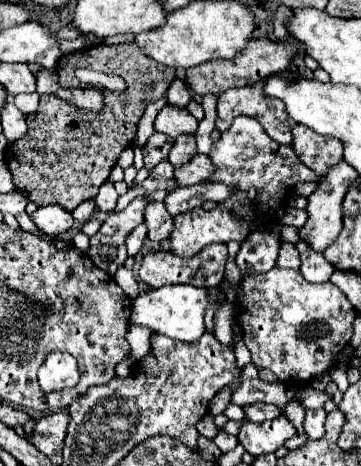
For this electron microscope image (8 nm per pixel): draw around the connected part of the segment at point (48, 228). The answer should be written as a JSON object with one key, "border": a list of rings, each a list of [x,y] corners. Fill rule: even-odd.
{"border":[[[61,205],[39,207],[31,217],[43,233],[53,235],[53,237],[59,237],[59,235],[67,233],[75,223],[73,215],[67,209],[63,209]]]}

